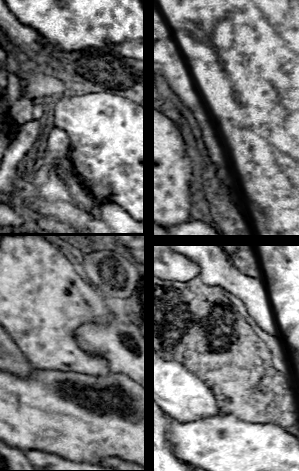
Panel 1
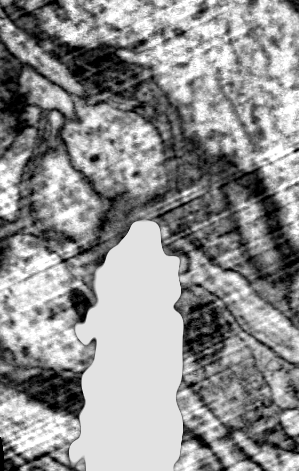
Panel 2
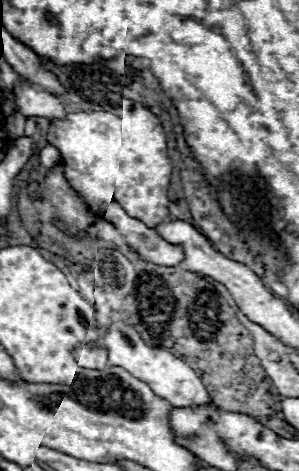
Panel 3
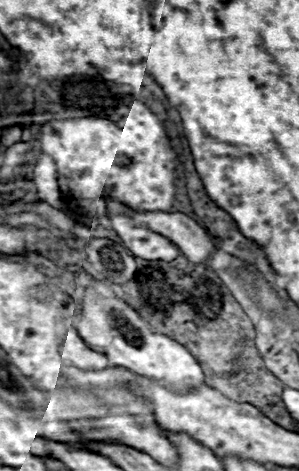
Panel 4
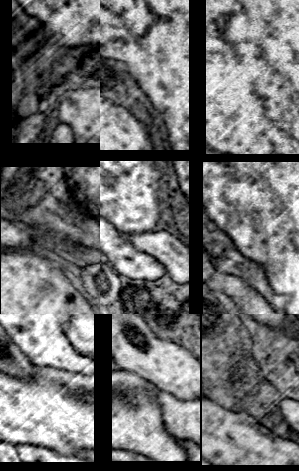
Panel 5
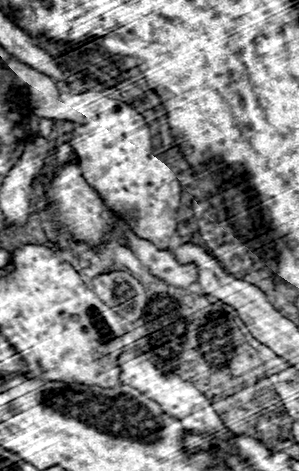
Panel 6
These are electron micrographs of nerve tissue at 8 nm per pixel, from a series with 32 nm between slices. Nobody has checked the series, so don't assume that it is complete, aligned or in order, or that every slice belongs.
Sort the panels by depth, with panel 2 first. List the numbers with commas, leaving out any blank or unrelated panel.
2, 6, 3, 1, 5, 4

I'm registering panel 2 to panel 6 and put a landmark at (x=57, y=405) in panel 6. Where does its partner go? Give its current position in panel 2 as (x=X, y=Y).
(x=44, y=394)

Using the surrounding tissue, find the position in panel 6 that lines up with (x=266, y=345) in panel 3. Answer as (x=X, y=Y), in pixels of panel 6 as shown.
(x=276, y=366)

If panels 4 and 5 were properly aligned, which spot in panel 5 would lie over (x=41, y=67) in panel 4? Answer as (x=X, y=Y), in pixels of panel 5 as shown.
(x=58, y=38)

